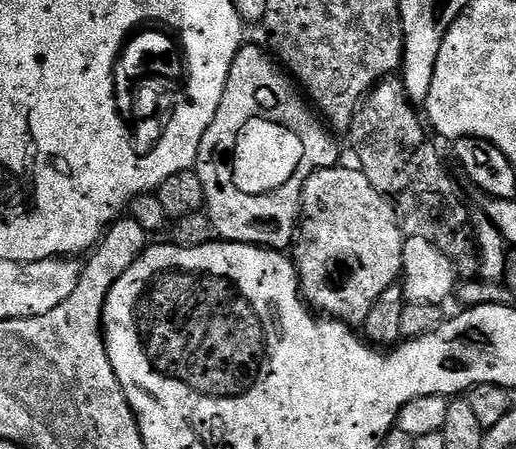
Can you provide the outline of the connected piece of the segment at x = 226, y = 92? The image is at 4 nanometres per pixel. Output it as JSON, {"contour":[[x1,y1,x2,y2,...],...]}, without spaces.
{"contour":[[245,43,235,55,227,87,223,87,223,99,219,99,219,111,215,111,215,119,211,119,203,143,199,143,195,168,199,183,203,183,204,212,208,213,214,234,220,240,285,251,294,244,299,229,303,187,312,173,338,164,337,145,333,142,334,134,299,92,292,76,262,49]]}

